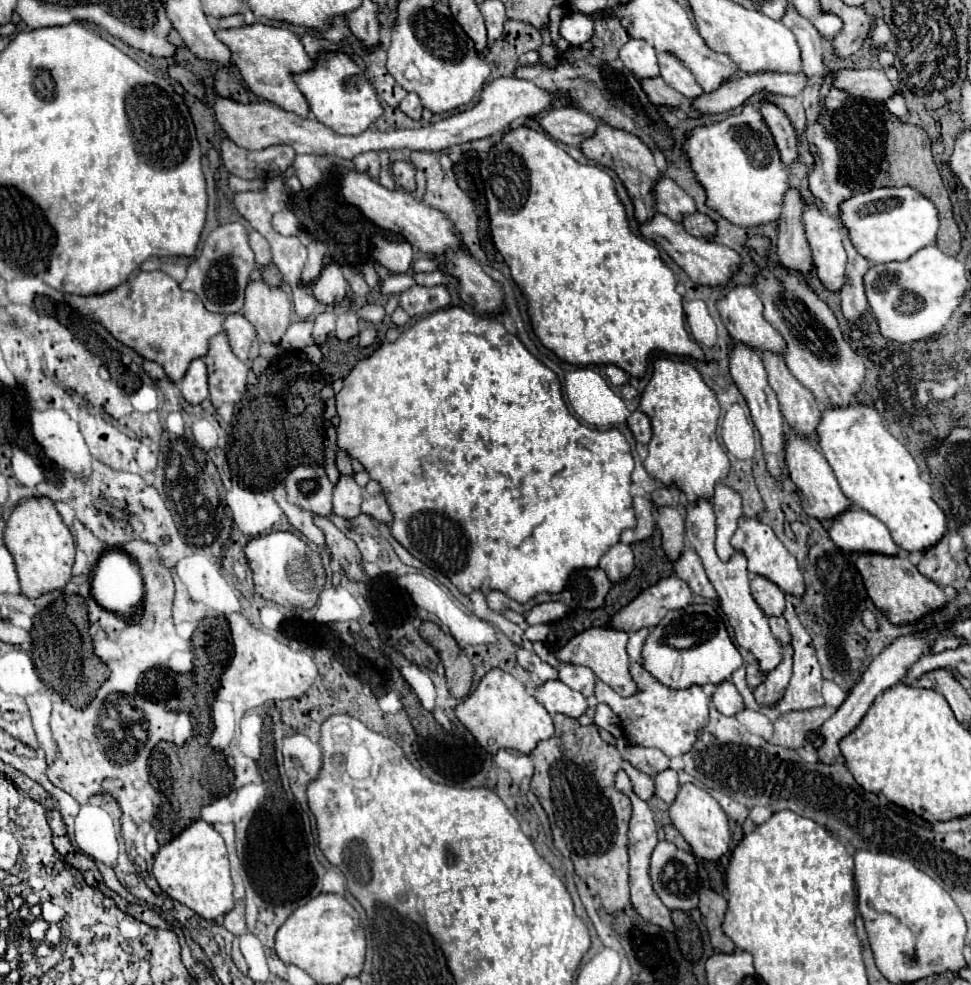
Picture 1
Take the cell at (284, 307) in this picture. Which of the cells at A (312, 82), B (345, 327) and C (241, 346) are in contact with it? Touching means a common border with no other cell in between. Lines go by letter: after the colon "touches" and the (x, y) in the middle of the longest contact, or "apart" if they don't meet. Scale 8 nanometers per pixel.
A: apart
B: apart
C: touches (251, 324)

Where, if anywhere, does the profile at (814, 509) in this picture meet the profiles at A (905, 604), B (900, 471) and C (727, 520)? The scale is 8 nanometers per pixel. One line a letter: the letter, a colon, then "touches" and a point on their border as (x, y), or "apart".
A: apart
B: touches (834, 474)
C: apart

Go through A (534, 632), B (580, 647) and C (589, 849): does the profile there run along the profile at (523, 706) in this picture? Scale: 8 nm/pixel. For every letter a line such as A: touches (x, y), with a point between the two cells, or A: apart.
A: apart
B: apart
C: touches (546, 738)

